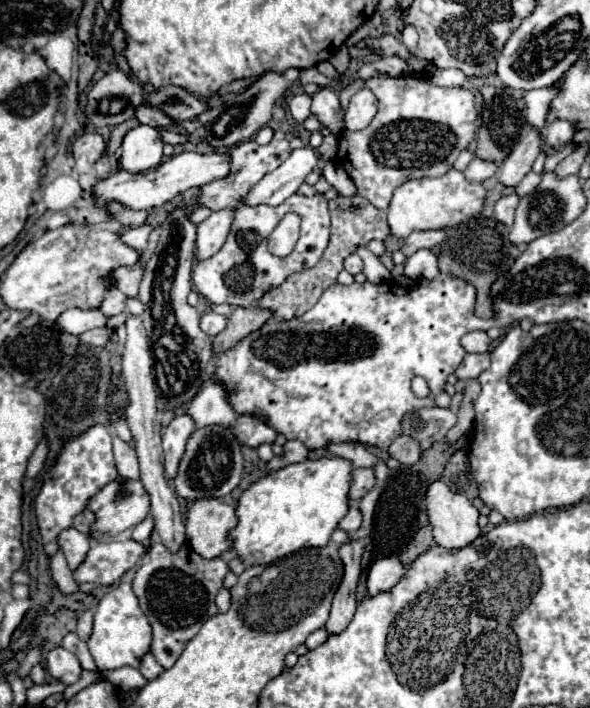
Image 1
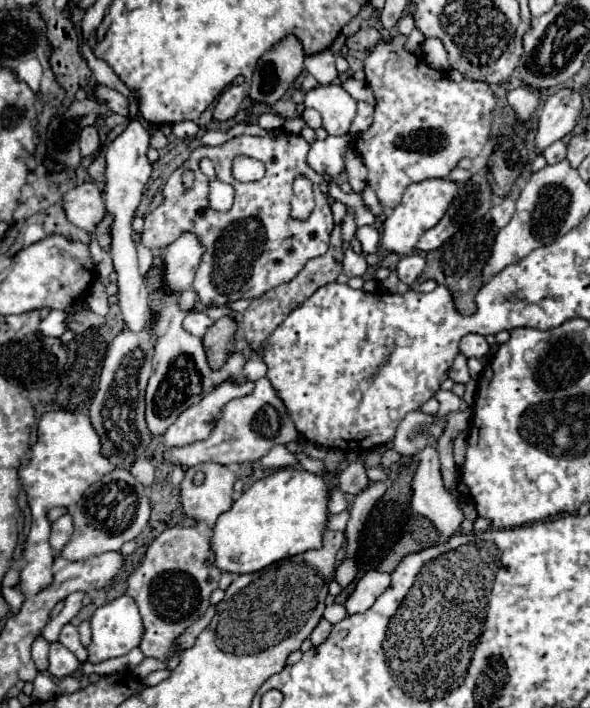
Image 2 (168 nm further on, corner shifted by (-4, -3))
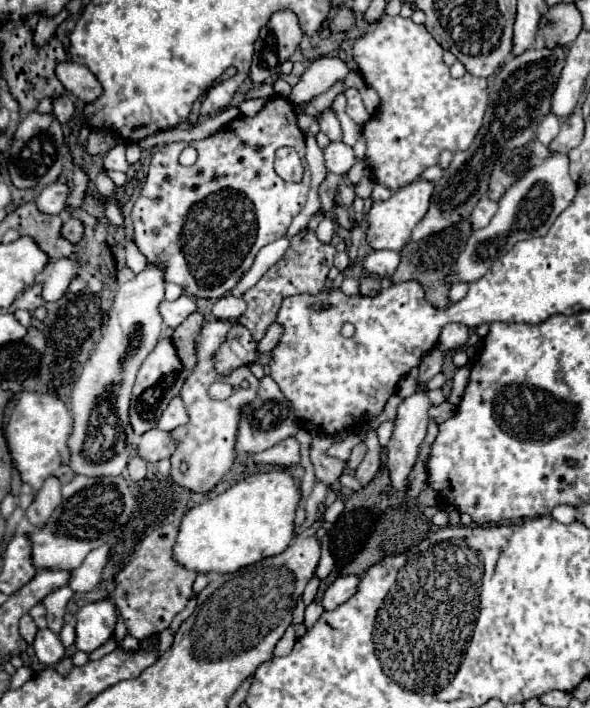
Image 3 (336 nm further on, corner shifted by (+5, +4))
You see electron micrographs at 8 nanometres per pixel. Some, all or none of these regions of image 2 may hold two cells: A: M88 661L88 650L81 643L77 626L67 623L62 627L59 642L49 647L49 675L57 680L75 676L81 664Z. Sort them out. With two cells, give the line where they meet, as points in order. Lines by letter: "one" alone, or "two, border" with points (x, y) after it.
A: two, border (59, 642), (71, 652), (81, 663)

